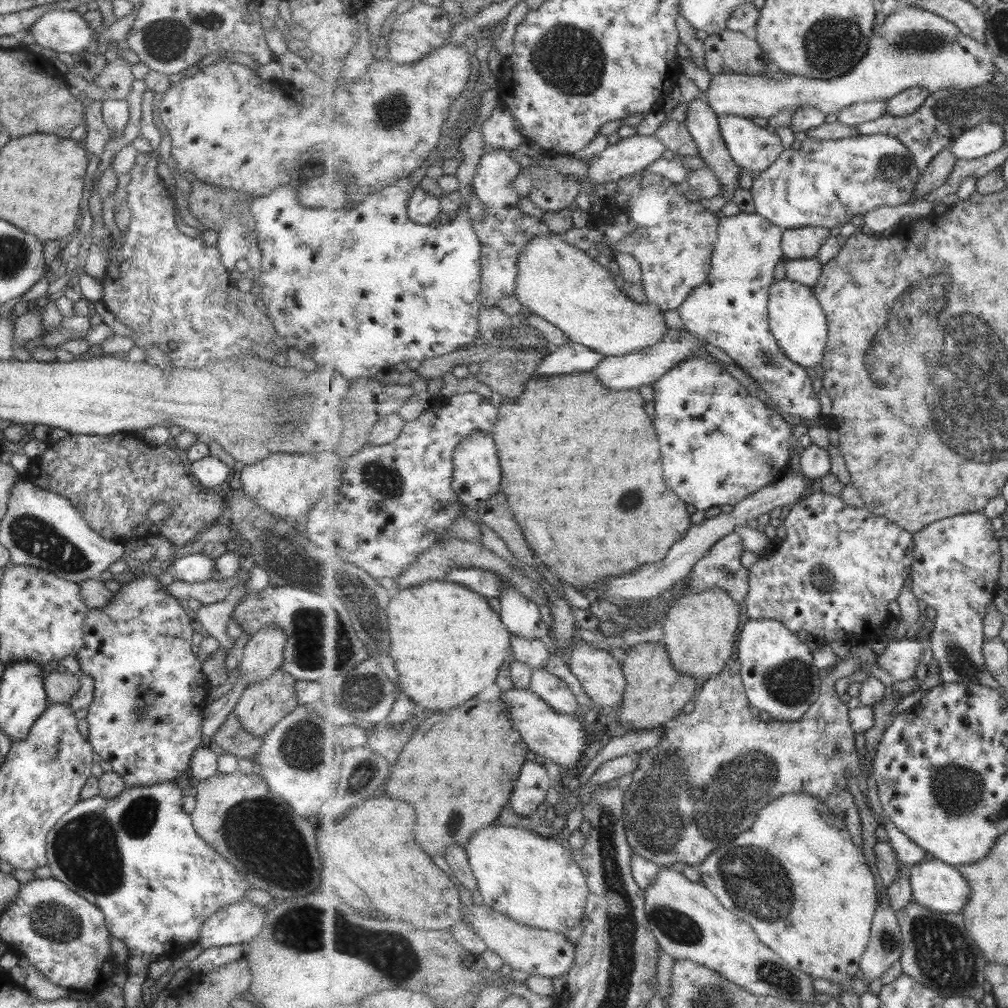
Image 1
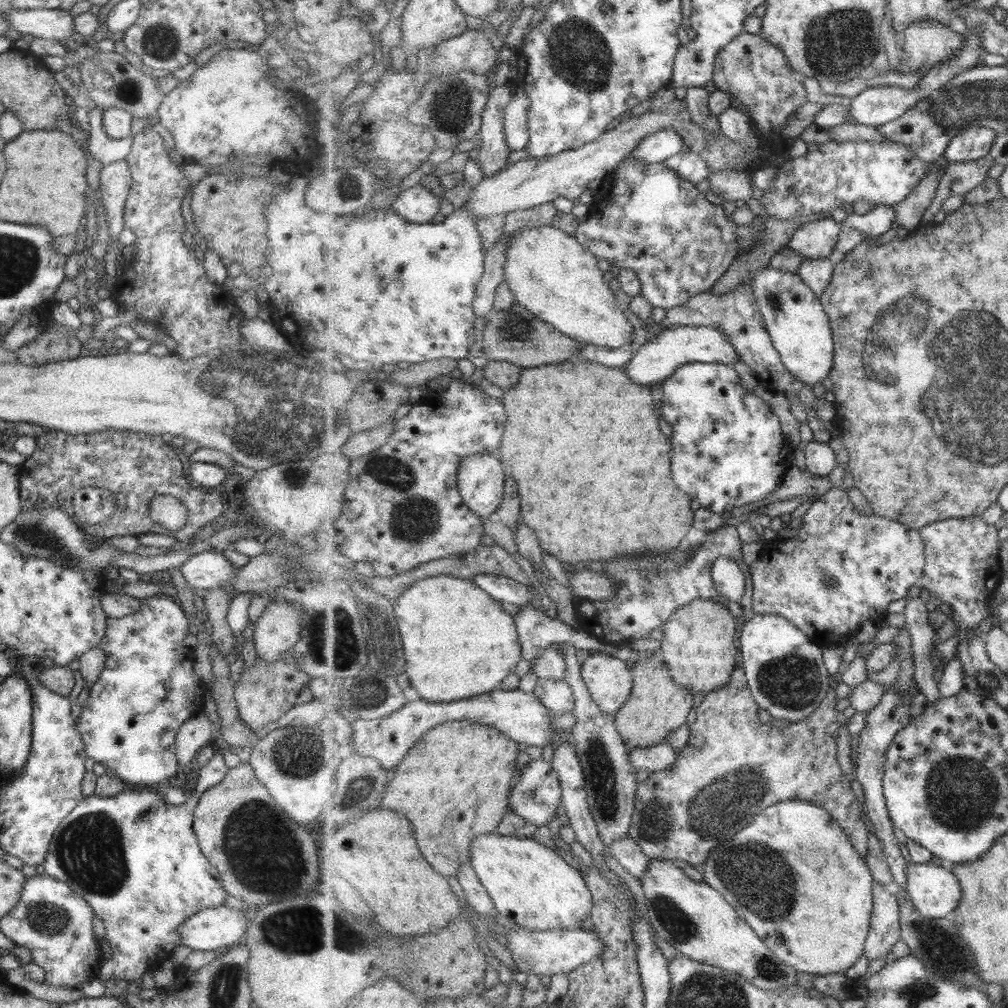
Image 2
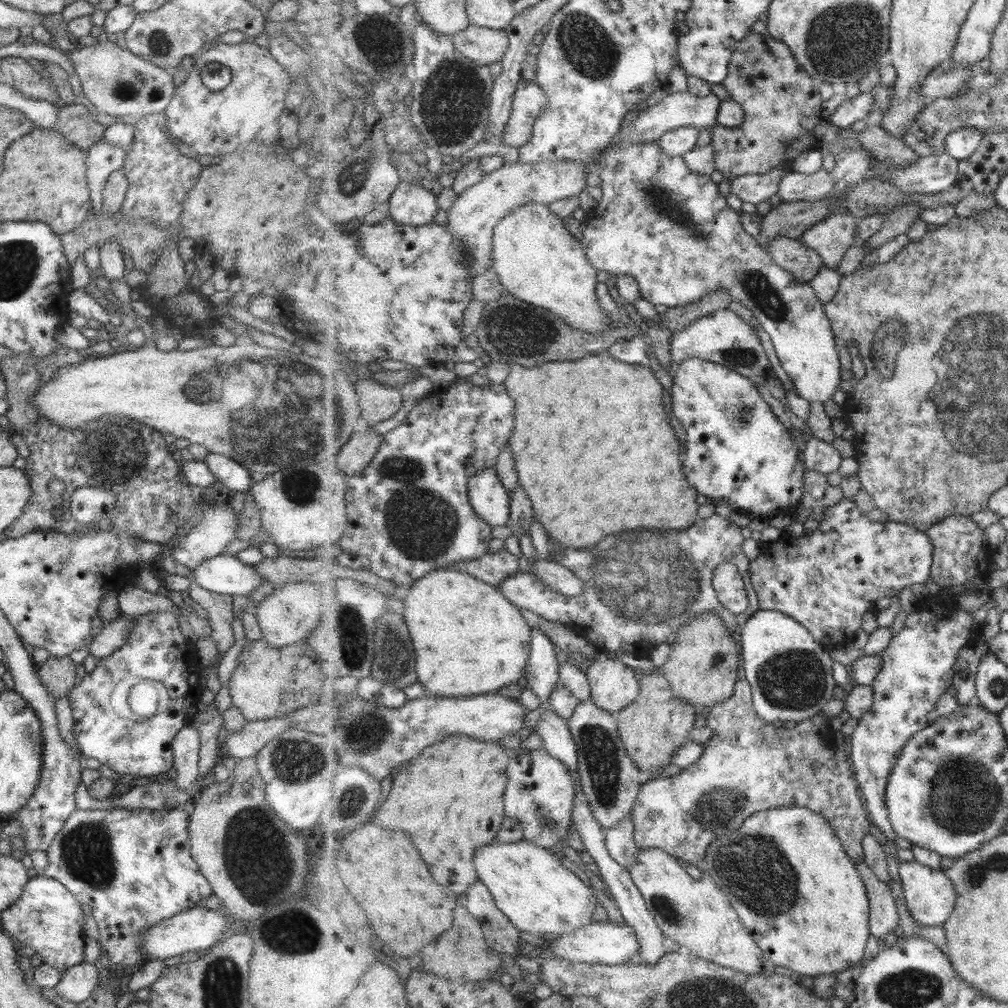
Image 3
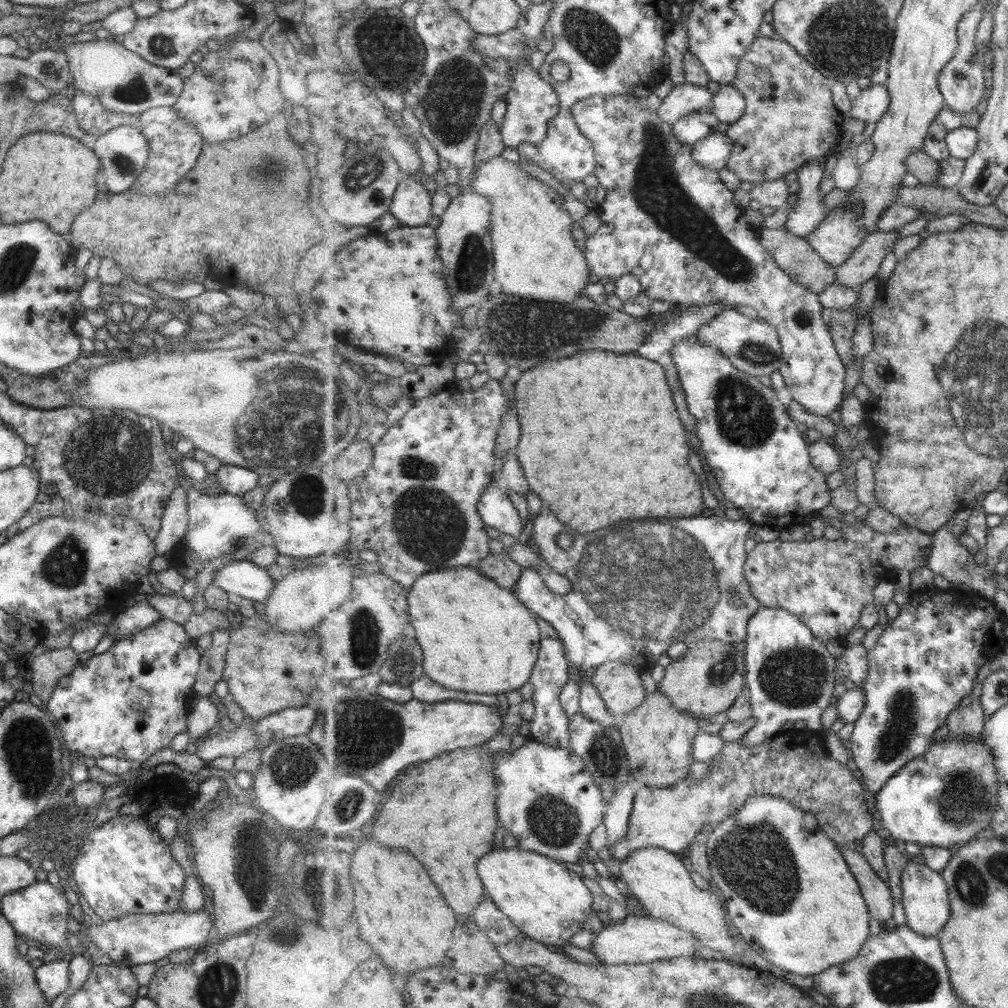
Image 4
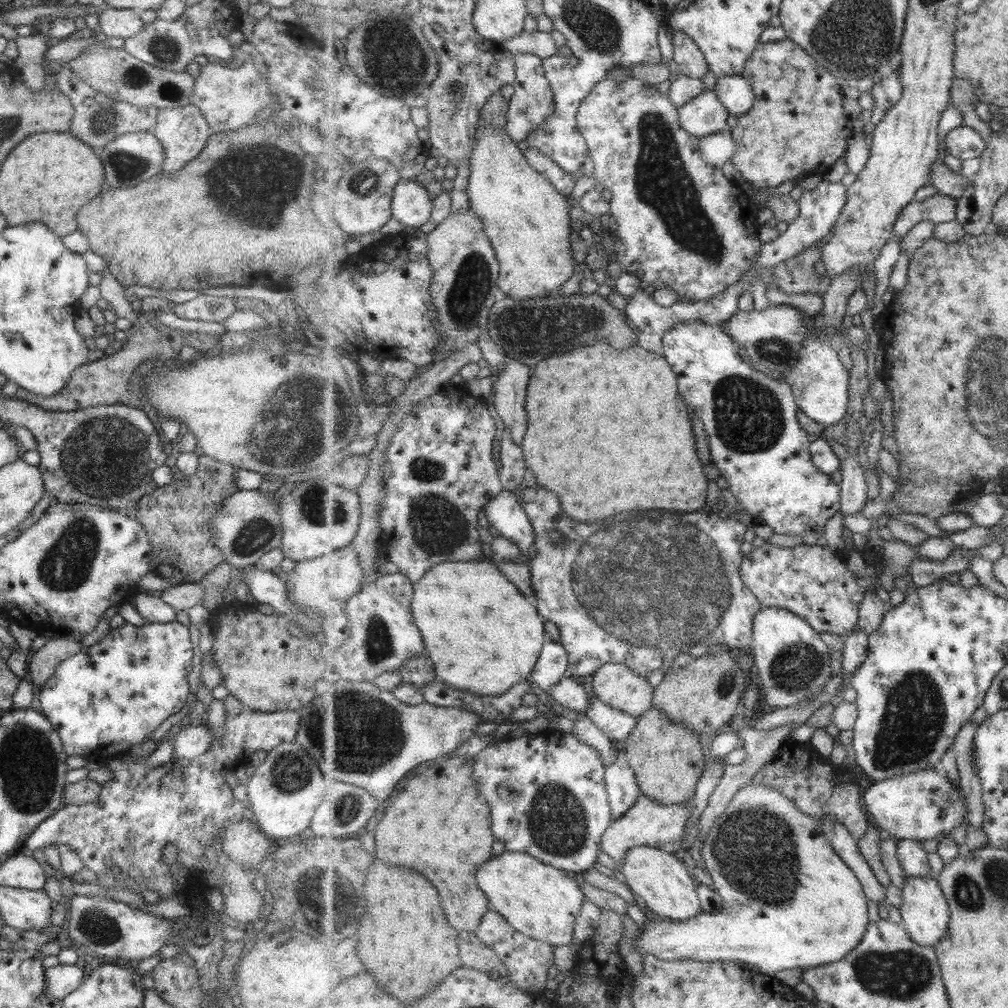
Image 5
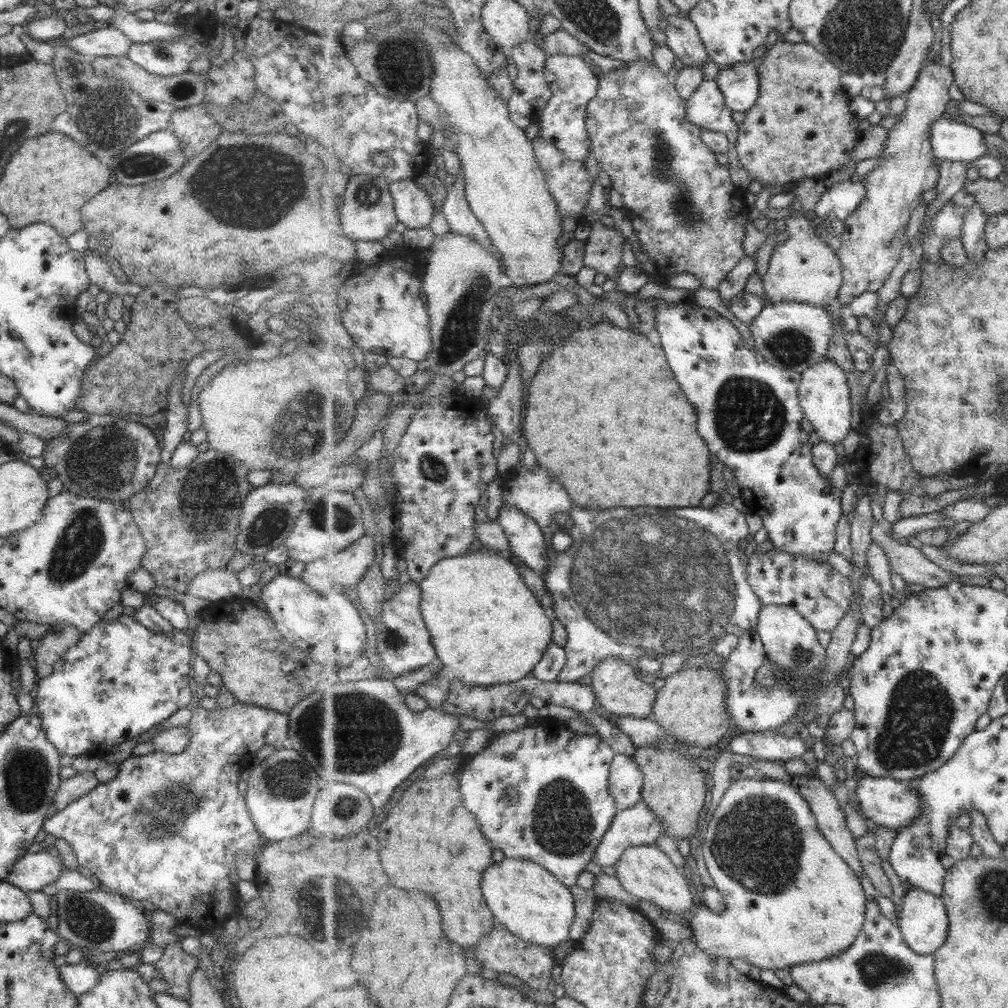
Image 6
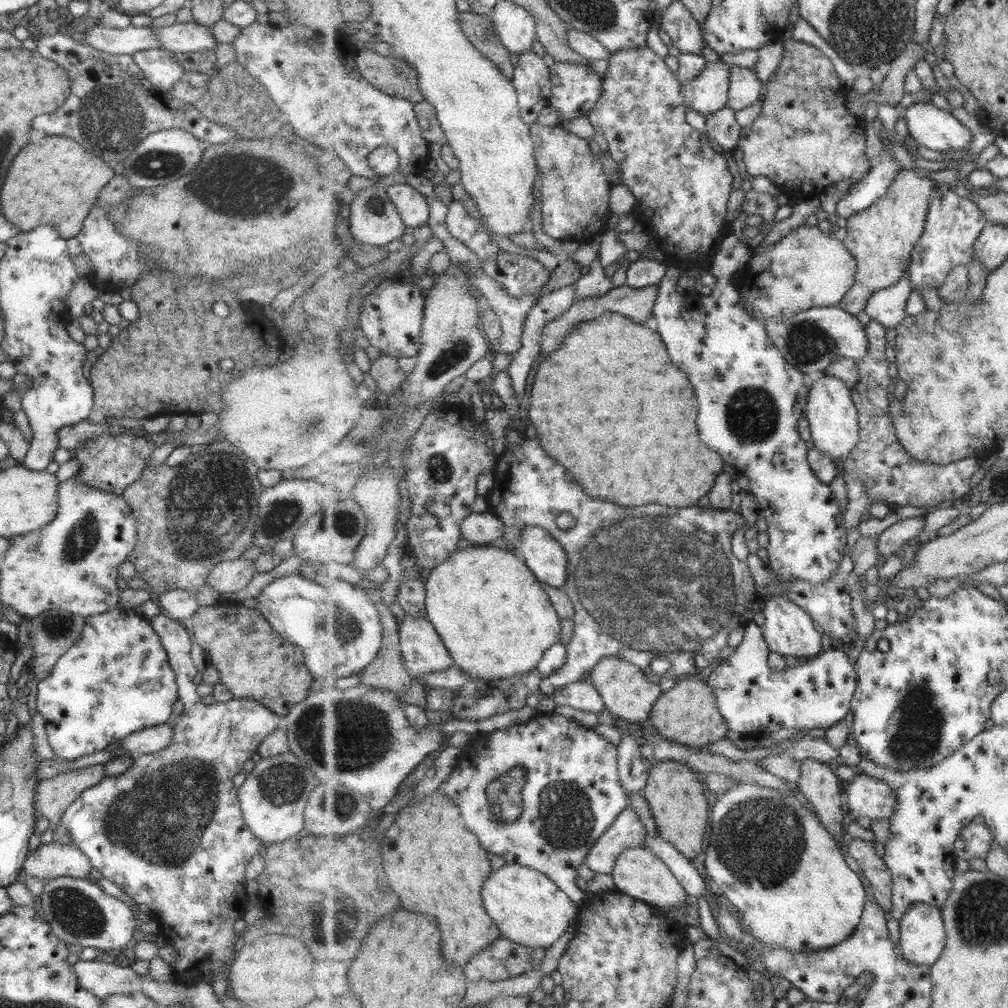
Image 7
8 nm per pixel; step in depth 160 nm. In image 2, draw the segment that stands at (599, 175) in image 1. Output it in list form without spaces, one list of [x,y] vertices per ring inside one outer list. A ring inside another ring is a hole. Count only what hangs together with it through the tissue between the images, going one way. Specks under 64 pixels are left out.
[[[663,129],[647,135],[636,150],[630,152],[630,156],[641,160],[642,164],[659,163],[678,155],[684,146],[686,141],[676,130]]]

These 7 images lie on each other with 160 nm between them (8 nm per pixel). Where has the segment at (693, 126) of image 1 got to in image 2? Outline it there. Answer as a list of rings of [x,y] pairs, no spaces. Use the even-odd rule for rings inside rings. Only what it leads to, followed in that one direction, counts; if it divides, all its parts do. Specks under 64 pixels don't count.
[[[693,86],[688,89],[684,98],[688,106],[688,116],[701,128],[708,132],[720,132],[720,123],[717,117],[711,112],[709,106],[711,92],[705,90],[703,86]]]

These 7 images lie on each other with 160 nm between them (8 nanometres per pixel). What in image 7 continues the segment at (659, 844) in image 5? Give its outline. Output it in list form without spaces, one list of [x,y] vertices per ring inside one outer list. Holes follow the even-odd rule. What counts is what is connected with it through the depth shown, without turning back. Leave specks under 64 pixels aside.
[[[628,808],[594,844],[586,858],[586,866],[595,873],[612,874],[619,855],[627,849],[645,846],[647,838],[642,818]]]

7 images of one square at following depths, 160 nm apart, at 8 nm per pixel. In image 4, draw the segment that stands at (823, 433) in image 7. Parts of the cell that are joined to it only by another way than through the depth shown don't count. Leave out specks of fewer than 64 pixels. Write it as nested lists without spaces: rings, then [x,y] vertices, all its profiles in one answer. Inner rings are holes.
[[[618,94],[617,96],[591,96],[585,100],[579,101],[573,108],[573,116],[583,134],[594,144],[598,167],[596,168],[596,178],[599,184],[606,189],[604,201],[599,205],[599,213],[604,224],[600,226],[597,234],[589,234],[585,242],[583,256],[589,263],[591,274],[600,277],[616,277],[625,275],[634,275],[642,282],[643,292],[652,301],[664,301],[672,306],[683,305],[711,305],[712,303],[721,303],[727,305],[742,305],[752,307],[757,311],[760,318],[770,321],[775,328],[779,330],[779,337],[783,342],[783,360],[784,363],[779,367],[780,374],[784,378],[785,386],[791,392],[792,398],[799,402],[809,414],[816,416],[829,416],[832,412],[839,409],[845,399],[847,366],[843,364],[842,357],[835,347],[834,338],[831,337],[830,328],[823,318],[823,306],[819,300],[818,293],[805,288],[795,282],[785,273],[775,262],[774,256],[766,249],[762,242],[759,242],[757,230],[751,228],[750,221],[743,220],[743,211],[736,203],[734,191],[729,190],[723,180],[719,178],[719,172],[713,171],[715,176],[711,176],[711,169],[704,167],[694,159],[694,148],[692,145],[683,144],[677,136],[674,135],[674,125],[666,120],[661,120],[657,110],[651,111],[641,107],[637,103],[637,98],[632,94]]]

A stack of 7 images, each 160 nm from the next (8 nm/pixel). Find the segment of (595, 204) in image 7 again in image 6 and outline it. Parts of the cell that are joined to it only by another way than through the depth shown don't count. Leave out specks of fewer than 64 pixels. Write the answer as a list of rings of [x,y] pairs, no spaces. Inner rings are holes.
[[[537,135],[533,141],[536,159],[546,173],[547,186],[555,197],[561,216],[573,215],[576,220],[584,221],[583,211],[590,202],[595,183],[591,181],[591,174],[585,168],[585,164],[579,160],[569,160],[557,144],[545,140],[542,136]]]

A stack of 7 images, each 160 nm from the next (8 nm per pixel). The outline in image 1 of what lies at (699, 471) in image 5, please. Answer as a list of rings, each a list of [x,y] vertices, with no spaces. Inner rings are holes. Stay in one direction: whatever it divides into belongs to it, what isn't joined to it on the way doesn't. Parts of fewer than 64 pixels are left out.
[[[575,372],[573,374],[554,374],[553,376],[538,376],[537,374],[526,382],[526,389],[519,398],[504,398],[499,407],[498,427],[493,434],[498,445],[500,464],[502,465],[503,488],[509,506],[515,513],[515,518],[522,526],[527,542],[534,550],[536,558],[541,558],[550,570],[578,591],[585,588],[597,590],[604,580],[623,574],[635,573],[644,564],[661,562],[668,557],[674,544],[684,538],[693,524],[692,515],[687,512],[687,503],[674,491],[667,488],[663,480],[662,444],[654,427],[654,419],[645,412],[645,398],[639,389],[615,390],[607,388],[602,380],[592,372]]]

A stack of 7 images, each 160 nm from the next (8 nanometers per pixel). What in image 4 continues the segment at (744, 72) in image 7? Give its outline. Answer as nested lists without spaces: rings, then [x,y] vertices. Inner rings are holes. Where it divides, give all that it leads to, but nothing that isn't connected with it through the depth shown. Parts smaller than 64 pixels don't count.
[[[732,83],[721,85],[714,94],[715,116],[729,125],[737,122],[746,111],[746,97]]]

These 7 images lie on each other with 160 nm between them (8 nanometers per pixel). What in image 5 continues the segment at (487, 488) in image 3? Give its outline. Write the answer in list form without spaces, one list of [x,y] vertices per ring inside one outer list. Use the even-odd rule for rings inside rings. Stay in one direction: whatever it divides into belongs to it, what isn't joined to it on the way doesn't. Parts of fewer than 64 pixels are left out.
[[[505,490],[485,506],[489,524],[505,538],[518,544],[523,553],[535,544],[534,525],[519,502],[517,492]]]

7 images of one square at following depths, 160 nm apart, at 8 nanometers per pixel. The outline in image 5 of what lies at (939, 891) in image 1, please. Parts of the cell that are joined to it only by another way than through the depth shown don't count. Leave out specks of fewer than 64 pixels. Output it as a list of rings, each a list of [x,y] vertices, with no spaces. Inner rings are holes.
[[[908,876],[902,890],[900,914],[902,924],[910,932],[911,938],[923,946],[935,946],[950,930],[950,904],[943,894],[938,879]]]

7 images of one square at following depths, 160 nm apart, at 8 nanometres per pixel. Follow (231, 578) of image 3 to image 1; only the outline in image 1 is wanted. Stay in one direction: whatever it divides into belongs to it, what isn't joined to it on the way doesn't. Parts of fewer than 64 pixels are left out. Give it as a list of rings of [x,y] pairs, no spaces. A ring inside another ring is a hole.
[[[202,553],[186,554],[174,559],[170,566],[175,581],[203,582],[214,577],[214,562]]]

